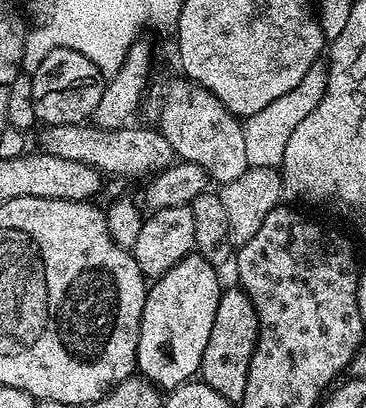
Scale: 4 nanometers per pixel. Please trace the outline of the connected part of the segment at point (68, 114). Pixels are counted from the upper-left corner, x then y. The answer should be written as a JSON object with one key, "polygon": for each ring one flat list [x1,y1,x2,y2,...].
{"polygon":[[56,49,39,63,39,67,31,74,33,86,31,95,35,103,35,115,42,126,47,125,79,125,92,118,95,107,99,107,99,99,103,95,107,81,87,59,87,55,79,55,74,49]]}

